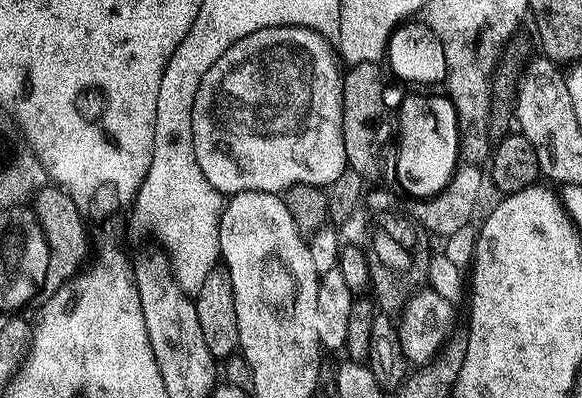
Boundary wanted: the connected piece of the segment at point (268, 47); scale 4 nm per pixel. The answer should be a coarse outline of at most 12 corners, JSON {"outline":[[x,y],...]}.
{"outline":[[289,24],[204,74],[192,146],[223,194],[348,167],[331,41]]}

